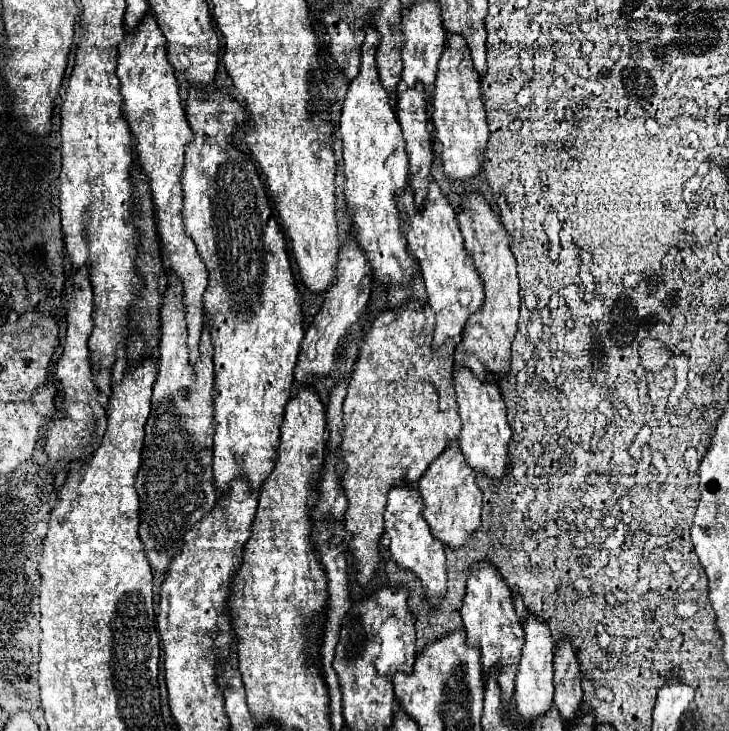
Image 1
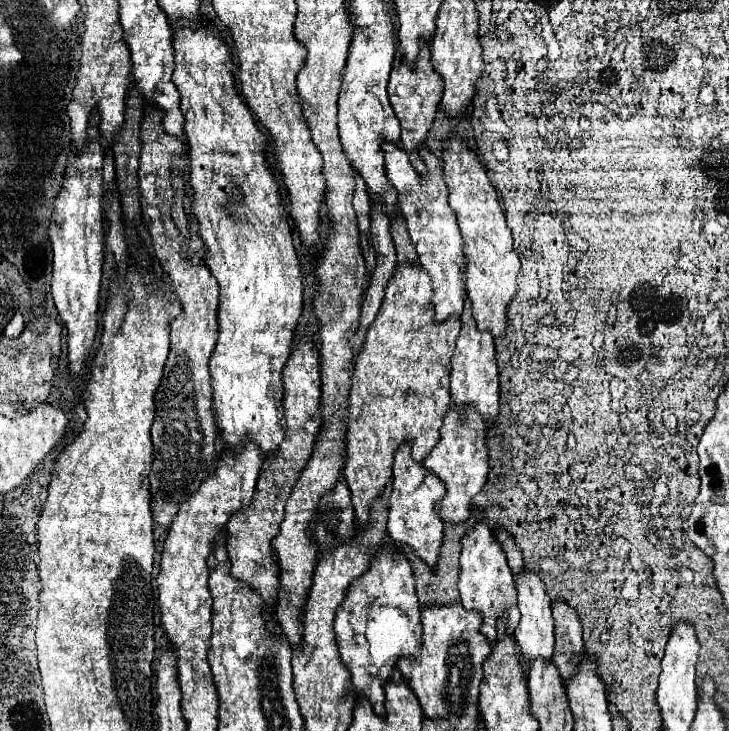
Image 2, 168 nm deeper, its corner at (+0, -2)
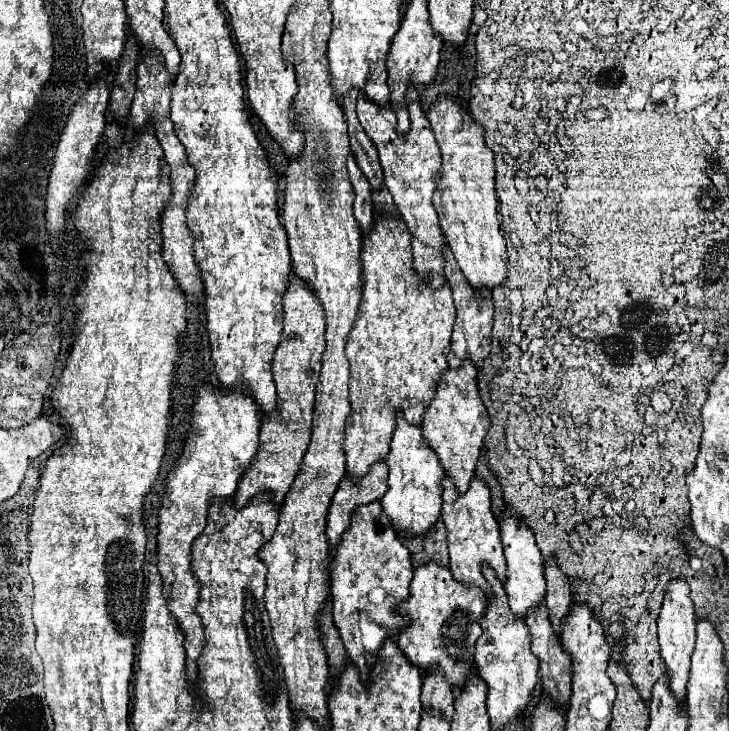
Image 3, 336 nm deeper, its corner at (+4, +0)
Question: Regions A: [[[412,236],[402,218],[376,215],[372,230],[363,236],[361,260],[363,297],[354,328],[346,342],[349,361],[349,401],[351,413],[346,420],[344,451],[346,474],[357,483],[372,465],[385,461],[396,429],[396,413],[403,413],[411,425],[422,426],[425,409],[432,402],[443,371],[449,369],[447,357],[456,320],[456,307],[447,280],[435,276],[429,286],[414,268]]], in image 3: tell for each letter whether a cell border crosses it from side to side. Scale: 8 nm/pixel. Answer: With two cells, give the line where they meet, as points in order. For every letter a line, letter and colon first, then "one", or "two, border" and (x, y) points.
A: one

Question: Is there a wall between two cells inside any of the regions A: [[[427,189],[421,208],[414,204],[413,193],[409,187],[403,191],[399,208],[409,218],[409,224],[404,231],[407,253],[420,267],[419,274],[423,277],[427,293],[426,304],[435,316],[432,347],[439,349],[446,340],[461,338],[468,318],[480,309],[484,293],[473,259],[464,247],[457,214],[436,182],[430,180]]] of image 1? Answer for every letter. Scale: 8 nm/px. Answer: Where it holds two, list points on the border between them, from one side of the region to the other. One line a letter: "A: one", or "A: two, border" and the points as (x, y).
A: one

